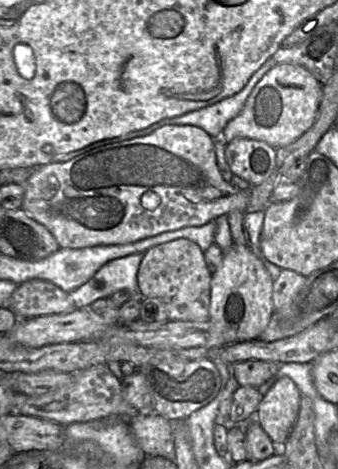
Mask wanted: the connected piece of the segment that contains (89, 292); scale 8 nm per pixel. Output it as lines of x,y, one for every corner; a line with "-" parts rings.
136,253
107,262
86,283
68,293
75,308
88,309
95,301
108,298
122,289
128,290
131,293
131,297
143,300
144,298
139,290
137,281
137,274
143,256
144,253

